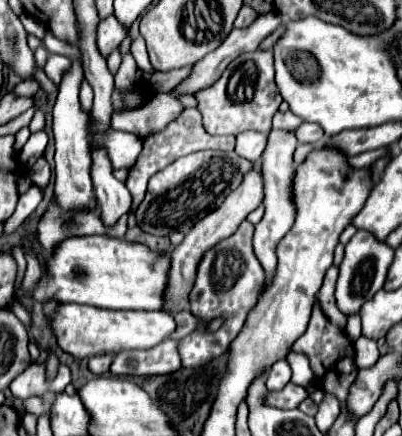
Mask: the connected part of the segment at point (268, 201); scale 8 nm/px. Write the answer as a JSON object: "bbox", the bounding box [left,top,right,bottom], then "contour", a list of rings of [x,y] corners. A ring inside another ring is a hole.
{"bbox":[253,129,297,281],"contour":[[[271,129],[267,137],[267,147],[261,155],[261,175],[263,175],[263,205],[265,205],[265,215],[261,223],[255,225],[255,235],[253,235],[253,247],[259,263],[263,265],[267,273],[267,281],[271,279],[271,271],[275,271],[275,245],[287,235],[287,231],[293,225],[295,219],[295,207],[291,205],[291,197],[287,195],[287,185],[291,185],[291,169],[295,169],[293,163],[293,151],[297,147],[297,139],[291,131],[281,131],[281,129]]]}

